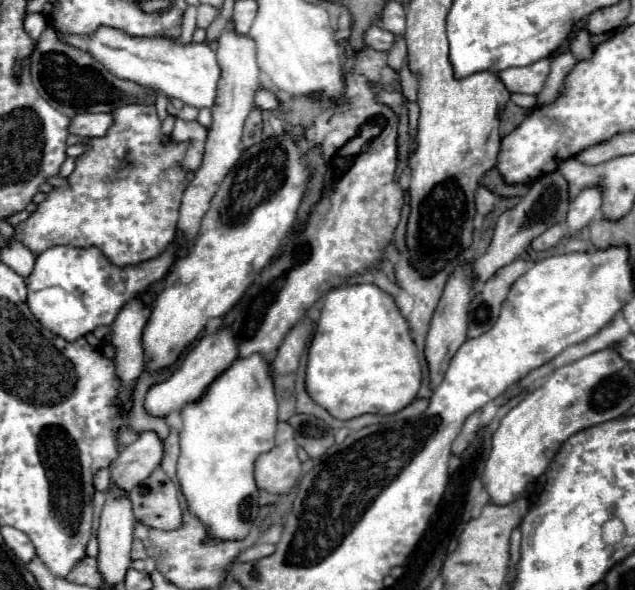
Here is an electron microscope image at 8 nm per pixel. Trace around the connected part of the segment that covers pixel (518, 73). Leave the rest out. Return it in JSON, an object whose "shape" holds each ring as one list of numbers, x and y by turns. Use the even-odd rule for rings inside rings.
{"shape":[[551,56,537,60,523,68,507,68,503,72,497,72,497,76,509,92,539,94,541,86,545,84,545,78,549,74,549,64,551,64]]}

